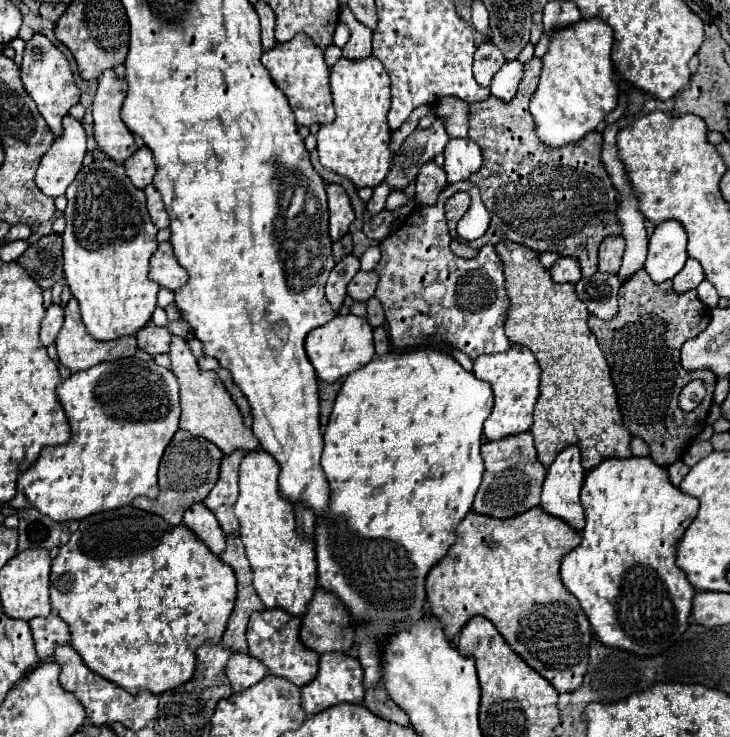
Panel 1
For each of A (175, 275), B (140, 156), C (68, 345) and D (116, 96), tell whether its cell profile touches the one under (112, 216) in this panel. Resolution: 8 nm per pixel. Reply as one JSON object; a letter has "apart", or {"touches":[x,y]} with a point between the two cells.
{"A":{"touches":[148,268]},"B":{"touches":[129,177]},"C":{"touches":[89,332]},"D":{"touches":[115,160]}}

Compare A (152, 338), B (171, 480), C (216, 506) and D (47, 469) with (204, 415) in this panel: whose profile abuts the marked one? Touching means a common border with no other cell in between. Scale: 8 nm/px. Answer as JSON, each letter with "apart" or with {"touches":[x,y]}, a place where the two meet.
{"A":{"touches":[169,343]},"B":{"touches":[204,438]},"C":{"touches":[236,449]},"D":{"touches":[178,395]}}

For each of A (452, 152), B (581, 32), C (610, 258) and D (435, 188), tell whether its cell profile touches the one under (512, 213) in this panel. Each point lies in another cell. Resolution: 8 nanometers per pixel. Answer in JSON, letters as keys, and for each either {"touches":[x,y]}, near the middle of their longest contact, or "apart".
{"A":{"touches":[481,154]},"B":{"touches":[534,123]},"C":{"touches":[599,246]},"D":"apart"}

